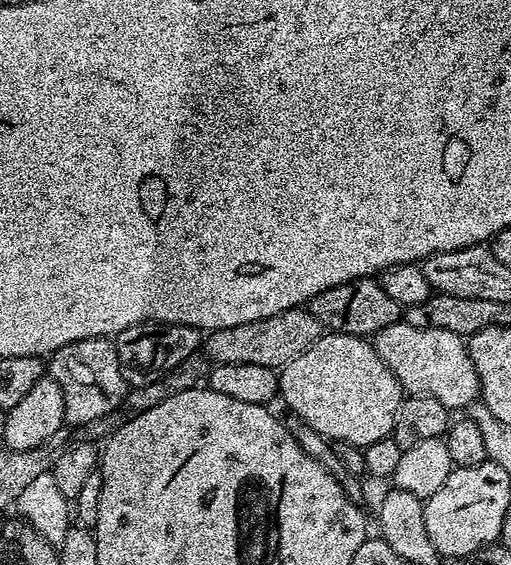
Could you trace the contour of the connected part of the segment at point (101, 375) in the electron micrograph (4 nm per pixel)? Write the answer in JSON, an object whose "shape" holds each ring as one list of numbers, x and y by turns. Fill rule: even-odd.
{"shape":[[90,337,62,345,62,349,47,360,46,371,51,379,58,381,58,389,62,389,64,422,73,423,73,428,82,428,90,421,111,415,119,403,121,406,125,402,126,384,118,365,116,345,111,338]]}

